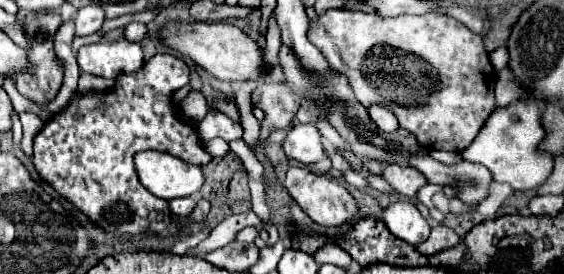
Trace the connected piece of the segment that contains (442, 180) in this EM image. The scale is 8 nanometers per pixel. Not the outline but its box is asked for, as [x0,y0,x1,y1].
[409,148,493,206]

